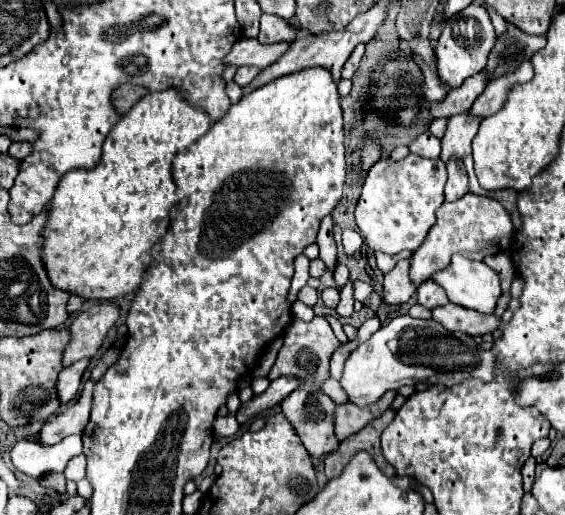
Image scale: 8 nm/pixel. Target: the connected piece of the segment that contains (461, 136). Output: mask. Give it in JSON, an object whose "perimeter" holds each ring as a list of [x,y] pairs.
{"perimeter":[[[457,114],[457,116],[449,116],[447,120],[447,132],[441,140],[443,152],[441,152],[441,160],[449,160],[451,156],[457,156],[465,162],[469,180],[471,180],[471,192],[473,194],[481,194],[481,186],[477,184],[475,172],[473,172],[473,158],[471,158],[471,140],[477,134],[477,128],[481,124],[481,118],[477,116],[465,116],[465,114]]]}

